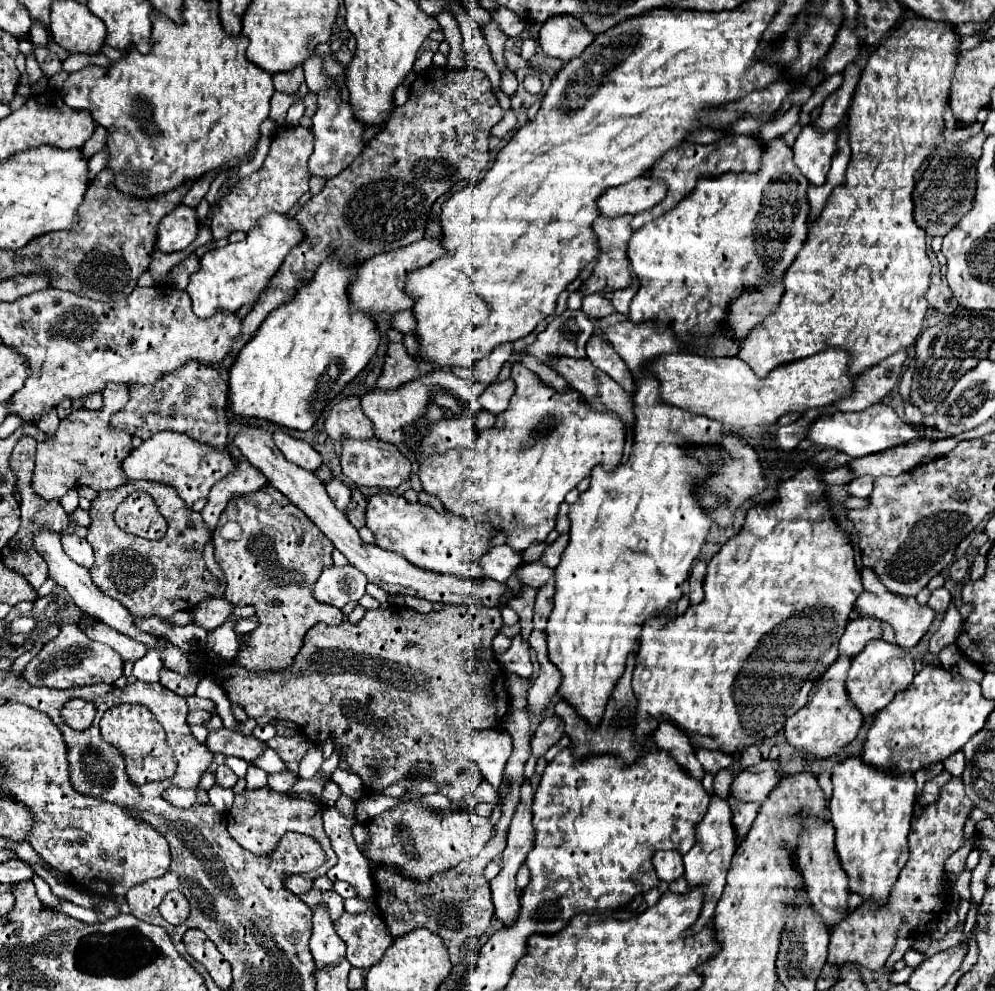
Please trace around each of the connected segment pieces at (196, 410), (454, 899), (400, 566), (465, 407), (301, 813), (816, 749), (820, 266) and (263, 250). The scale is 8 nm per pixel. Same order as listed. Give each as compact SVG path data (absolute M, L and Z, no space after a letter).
M190 361L176 373L166 375L154 385L132 385L130 401L126 409L112 415L112 429L126 431L140 439L150 439L160 431L174 431L192 437L194 441L212 445L216 449L226 449L228 441L228 421L226 421L226 391L228 385L222 375L210 367Z
M474 859L474 861L464 861L444 873L434 875L432 879L418 883L418 881L410 881L406 877L402 877L398 871L394 869L386 869L380 867L374 871L374 901L380 909L380 915L390 931L392 937L402 937L404 933L410 933L416 927L426 927L434 933L438 933L444 941L446 947L460 947L464 945L466 939L478 937L478 933L482 935L486 931L486 927L490 925L492 917L494 917L494 905L492 905L492 897L490 897L490 883L484 879L482 871L484 871L486 863L482 859Z
M242 427L242 433L236 435L234 445L240 449L244 459L250 461L252 467L256 467L266 479L268 485L284 493L284 497L290 499L300 511L306 513L308 519L318 525L318 529L332 541L336 549L358 569L366 575L366 579L386 593L398 593L398 595L412 595L426 599L430 603L450 603L450 605L484 605L484 607L498 607L504 603L504 597L508 597L510 589L506 583L492 581L490 577L480 577L480 579L464 579L464 577L452 577L444 573L428 573L426 569L416 569L408 559L388 553L380 549L378 545L368 545L362 543L358 537L358 529L350 525L344 513L332 505L332 499L326 495L326 489L318 477L306 469L300 469L298 465L292 465L284 459L280 449L272 441L272 433L260 429L260 427Z
M432 371L396 391L370 391L362 397L362 411L374 423L374 435L380 441L388 441L398 447L398 451L412 463L422 463L426 457L446 453L448 449L472 449L478 431L476 431L476 413L482 409L478 397L488 385L474 379L456 377L452 371Z
M268 785L260 787L260 789L252 789L252 791L244 789L242 793L234 795L234 803L232 803L232 809L228 813L228 833L236 839L238 845L242 845L244 849L248 849L254 855L256 853L270 853L286 831L304 833L304 835L310 835L316 841L320 841L320 845L326 853L324 865L320 865L320 869L290 877L290 883L288 883L290 891L294 895L302 895L302 893L308 893L312 889L312 883L318 875L328 873L336 865L336 853L332 851L330 839L326 837L326 833L322 829L322 811L324 811L322 803L294 799L286 793L278 793L278 791L270 789Z
M838 657L836 663L828 667L824 677L816 681L816 687L808 699L808 705L804 705L798 713L794 713L786 721L784 737L800 753L812 755L816 759L828 759L828 757L840 755L840 751L856 739L858 729L862 727L862 715L850 703L848 693L846 693L846 675L848 675L850 663L852 659Z
M922 17L906 19L870 55L846 121L852 159L844 183L830 193L820 217L816 217L808 231L802 251L786 271L786 289L780 305L744 339L738 355L758 377L766 377L778 365L822 353L826 349L824 345L846 351L850 355L848 375L856 377L896 351L908 349L918 339L928 309L924 293L930 285L932 263L926 255L926 233L912 217L914 173L940 141L938 137L944 127L942 113L948 103L956 57L958 37L952 27Z
M268 213L260 219L258 227L248 231L248 237L240 243L230 243L224 249L214 249L200 259L200 269L190 275L186 293L192 299L192 311L198 317L212 317L216 309L236 313L240 307L254 305L260 293L266 289L270 277L278 271L284 257L302 241L302 229L294 219L286 215Z

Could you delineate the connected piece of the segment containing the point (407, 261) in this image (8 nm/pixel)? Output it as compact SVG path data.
M422 239L408 247L402 247L402 249L390 251L390 253L380 253L376 257L364 261L356 269L354 281L350 281L350 287L348 287L348 297L350 297L348 301L352 305L352 313L362 311L362 313L374 317L378 313L398 313L398 311L410 309L414 301L404 293L406 275L414 269L430 265L434 259L438 259L442 255L444 255L444 247L440 245L440 239Z

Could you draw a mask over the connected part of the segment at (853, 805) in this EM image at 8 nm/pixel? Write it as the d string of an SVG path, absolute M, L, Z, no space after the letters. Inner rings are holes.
M850 757L834 767L830 821L836 827L836 853L848 875L850 893L884 905L900 869L908 861L908 831L914 813L914 777L894 777Z

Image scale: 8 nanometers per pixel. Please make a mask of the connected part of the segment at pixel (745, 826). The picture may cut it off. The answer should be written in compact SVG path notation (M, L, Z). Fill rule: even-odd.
M728 797L728 803L732 807L732 825L736 829L736 843L742 843L748 829L752 827L752 821L758 815L760 803L738 803L734 797Z

